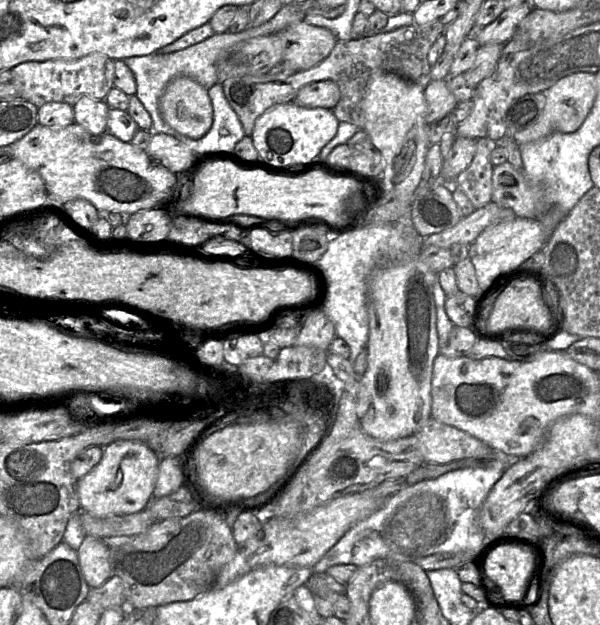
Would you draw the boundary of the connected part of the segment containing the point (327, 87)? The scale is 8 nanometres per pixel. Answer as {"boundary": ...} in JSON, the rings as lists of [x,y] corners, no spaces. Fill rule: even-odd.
{"boundary":[[[324,80],[303,87],[294,100],[305,108],[326,108],[332,110],[340,99],[338,85],[332,80]]]}

